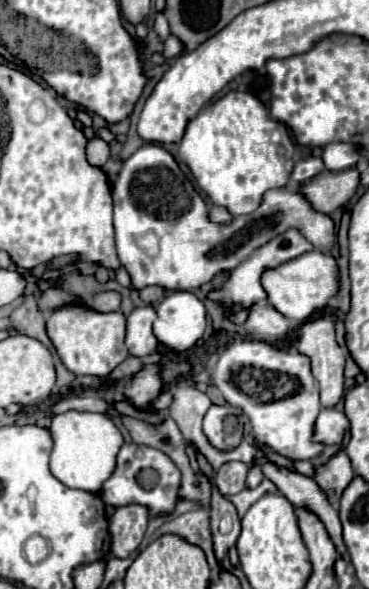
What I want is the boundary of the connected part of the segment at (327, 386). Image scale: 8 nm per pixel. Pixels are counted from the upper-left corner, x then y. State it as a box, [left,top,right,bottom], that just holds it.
[295,316,345,408]

